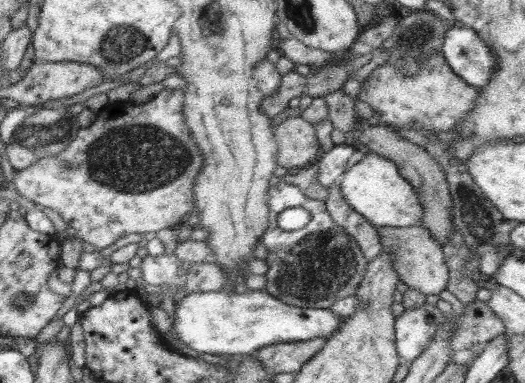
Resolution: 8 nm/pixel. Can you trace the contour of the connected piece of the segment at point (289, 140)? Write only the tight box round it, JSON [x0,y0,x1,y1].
[275,116,320,169]

